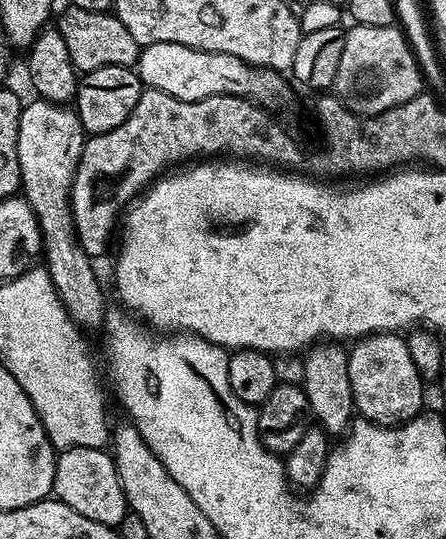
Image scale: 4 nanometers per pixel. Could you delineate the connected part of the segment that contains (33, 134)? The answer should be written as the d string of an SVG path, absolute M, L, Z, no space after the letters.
M35 101L25 105L18 124L20 190L36 213L42 239L42 258L48 261L48 275L64 307L77 326L85 331L99 331L106 317L104 290L92 267L93 255L80 247L76 238L76 222L72 219L72 185L86 135L75 109L58 102Z

